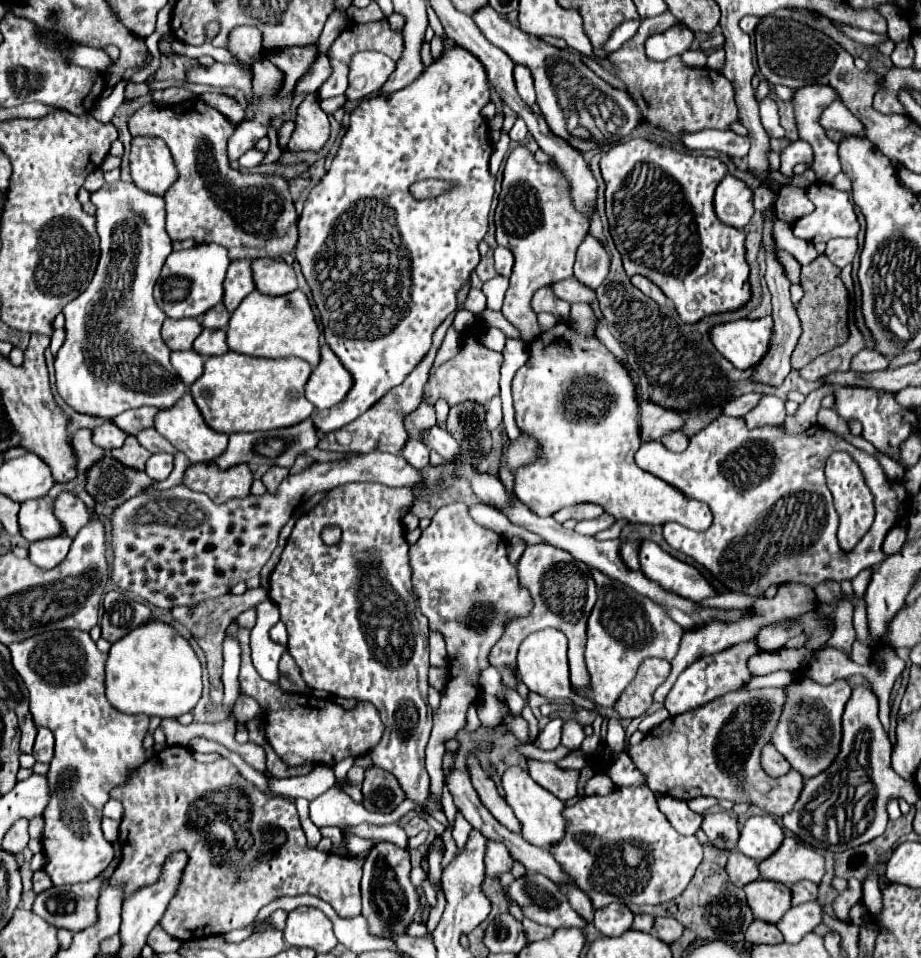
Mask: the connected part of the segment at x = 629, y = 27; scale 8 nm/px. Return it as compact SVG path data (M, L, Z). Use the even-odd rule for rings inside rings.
M640 19L623 22L619 28L615 28L615 32L611 34L611 40L607 40L607 44L603 46L603 50L605 52L615 52L623 42L627 42L631 36L635 36L635 32L637 32L639 26Z

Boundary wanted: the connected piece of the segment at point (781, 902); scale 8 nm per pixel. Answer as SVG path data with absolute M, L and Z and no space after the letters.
M755 880L745 886L745 894L753 916L769 924L777 924L777 920L791 908L791 888L781 882Z

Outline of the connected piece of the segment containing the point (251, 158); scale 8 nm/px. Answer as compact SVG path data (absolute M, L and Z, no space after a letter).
M251 148L251 150L247 150L247 152L239 158L239 164L241 164L243 168L253 168L253 166L257 166L257 164L261 162L261 158L263 158L263 152Z

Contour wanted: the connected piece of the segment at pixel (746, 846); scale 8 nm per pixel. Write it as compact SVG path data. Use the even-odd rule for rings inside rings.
M751 816L741 826L741 838L737 850L757 862L769 858L777 852L779 844L783 842L785 834L783 828L771 816Z

